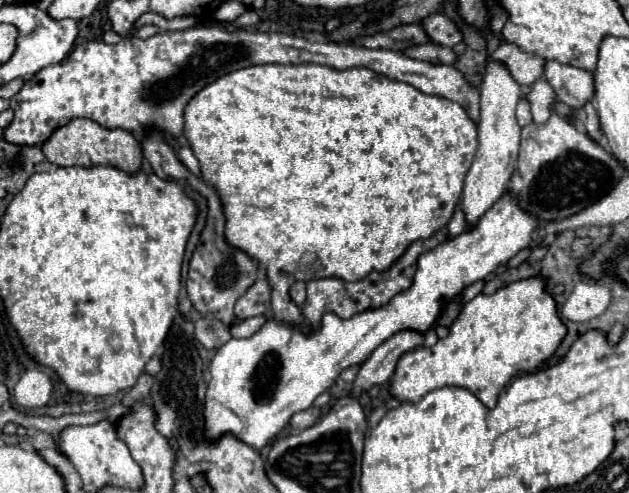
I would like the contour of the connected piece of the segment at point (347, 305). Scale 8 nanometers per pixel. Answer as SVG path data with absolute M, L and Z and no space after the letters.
M442 231L434 233L430 239L420 239L420 241L414 241L406 253L388 269L388 271L372 271L368 277L364 277L362 281L356 281L356 283L348 283L348 281L342 281L342 279L314 279L314 281L308 281L306 283L306 291L308 291L308 297L306 297L306 303L300 307L302 309L302 315L306 317L306 323L310 323L312 329L318 329L320 327L320 321L324 317L324 313L336 313L340 319L348 319L352 317L354 313L362 313L362 311L368 311L368 309L378 309L382 305L386 305L394 295L406 291L410 285L412 285L412 279L414 279L414 273L416 273L416 261L422 253L426 253L428 249L434 249L436 245L444 243L446 241L446 235Z

